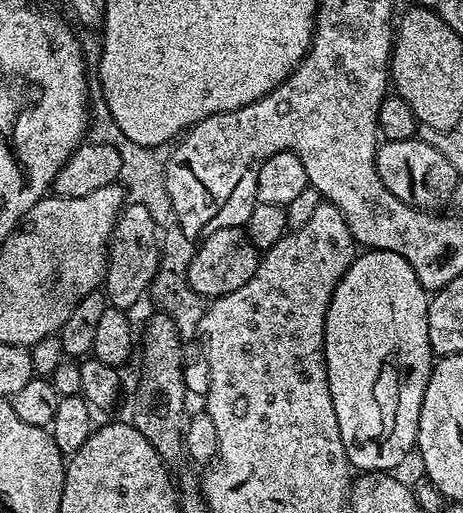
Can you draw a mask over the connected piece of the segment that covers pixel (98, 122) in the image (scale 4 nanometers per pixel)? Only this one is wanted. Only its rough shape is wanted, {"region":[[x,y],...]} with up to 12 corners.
{"region":[[97,80],[86,83],[90,141],[117,148],[119,182],[156,226],[176,225],[164,151],[133,144]]}

